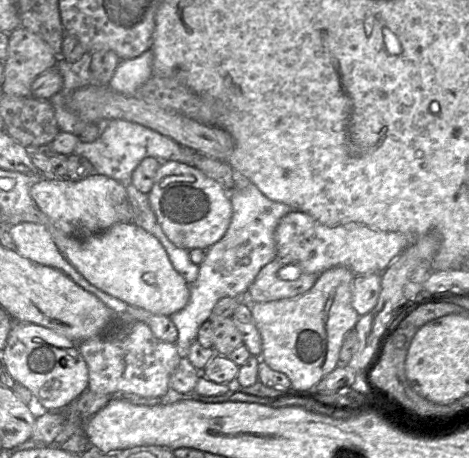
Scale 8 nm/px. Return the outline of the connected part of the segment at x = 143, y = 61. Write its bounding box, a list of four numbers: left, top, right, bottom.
[108,49,153,96]

